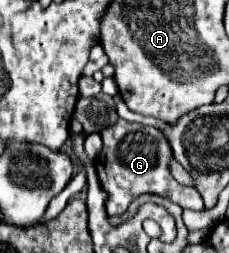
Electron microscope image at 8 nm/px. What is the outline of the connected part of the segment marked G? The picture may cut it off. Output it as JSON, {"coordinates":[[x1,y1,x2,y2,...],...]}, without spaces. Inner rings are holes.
{"coordinates":[[118,119,114,125,100,131,104,147,100,155,96,157,96,173,100,179,102,189,106,191,106,213,120,215,128,209,130,201,142,193,158,193,170,197,174,203,178,203,182,209,204,209,202,197,194,187,180,185,168,169,168,163,172,159,172,151,164,135,154,127,144,127,140,123,128,123,124,119]]}

